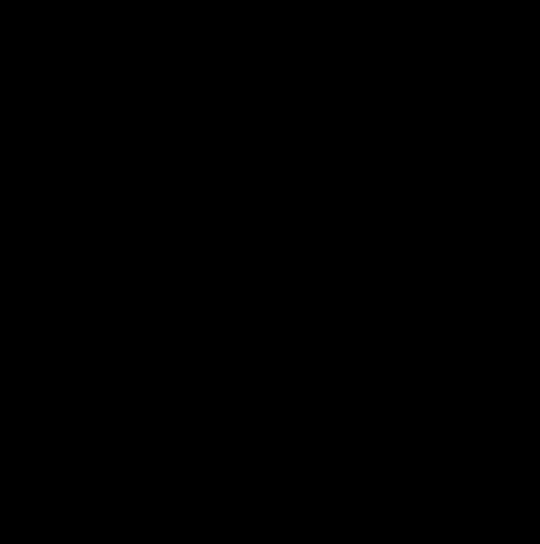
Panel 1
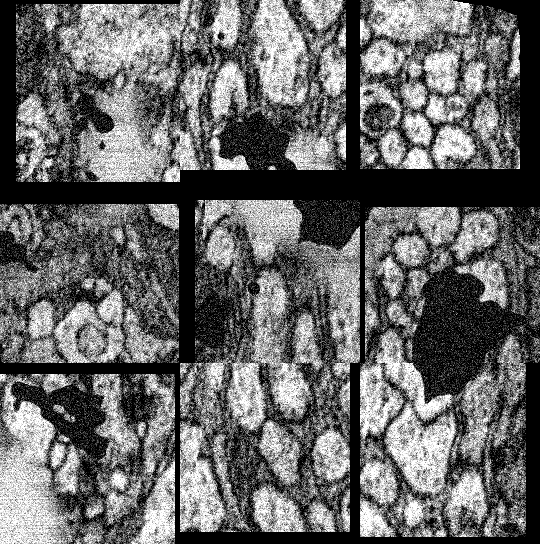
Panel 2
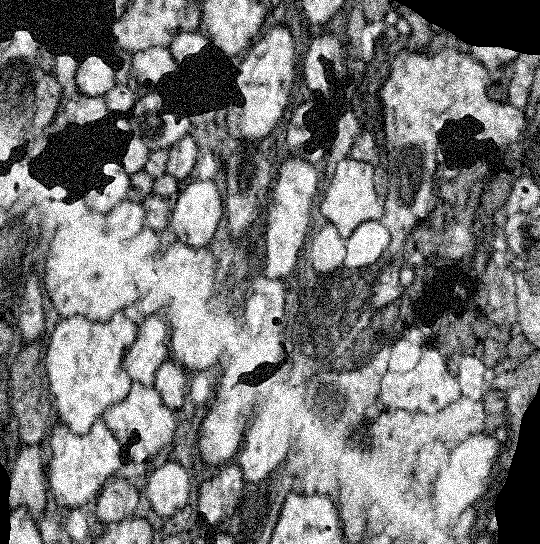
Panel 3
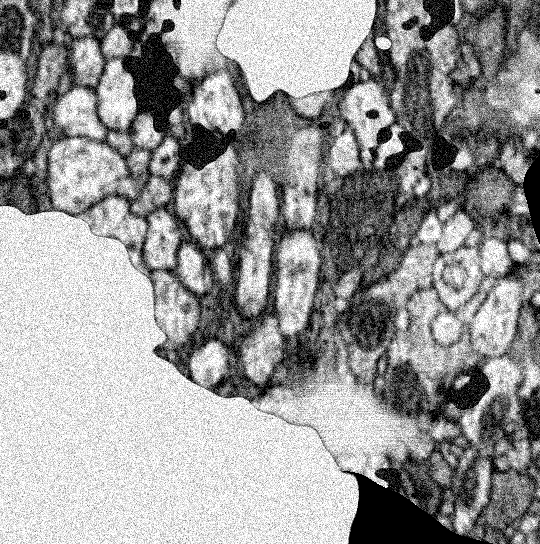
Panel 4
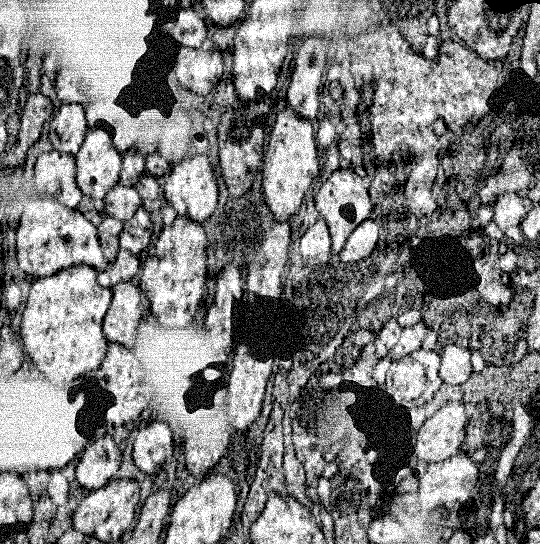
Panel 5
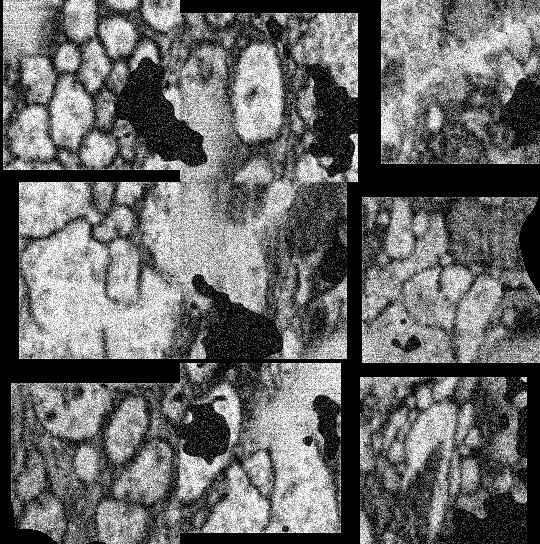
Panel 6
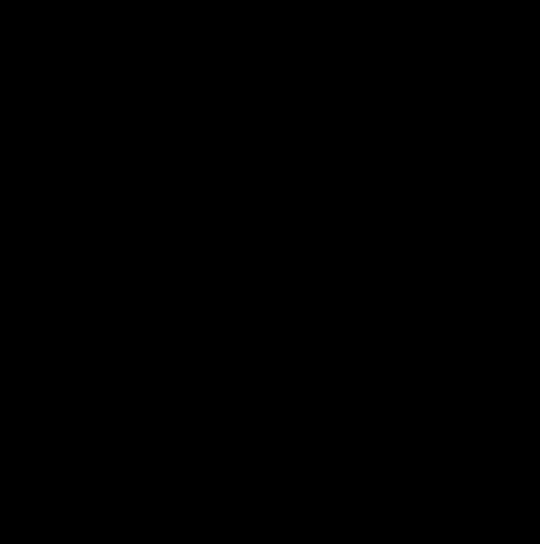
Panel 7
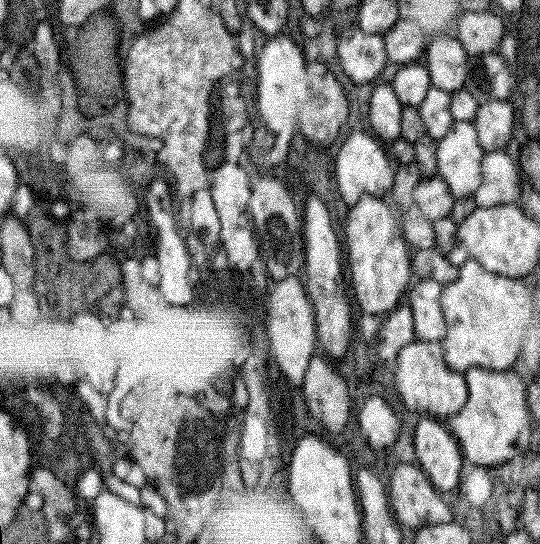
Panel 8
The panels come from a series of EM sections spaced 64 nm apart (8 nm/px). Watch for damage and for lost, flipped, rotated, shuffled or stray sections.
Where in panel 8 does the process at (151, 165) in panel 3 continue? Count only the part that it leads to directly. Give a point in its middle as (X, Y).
(412, 127)

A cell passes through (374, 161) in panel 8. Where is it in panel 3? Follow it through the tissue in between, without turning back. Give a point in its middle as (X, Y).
(195, 219)

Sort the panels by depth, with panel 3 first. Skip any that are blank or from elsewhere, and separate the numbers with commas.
3, 2, 5, 4, 6, 8

